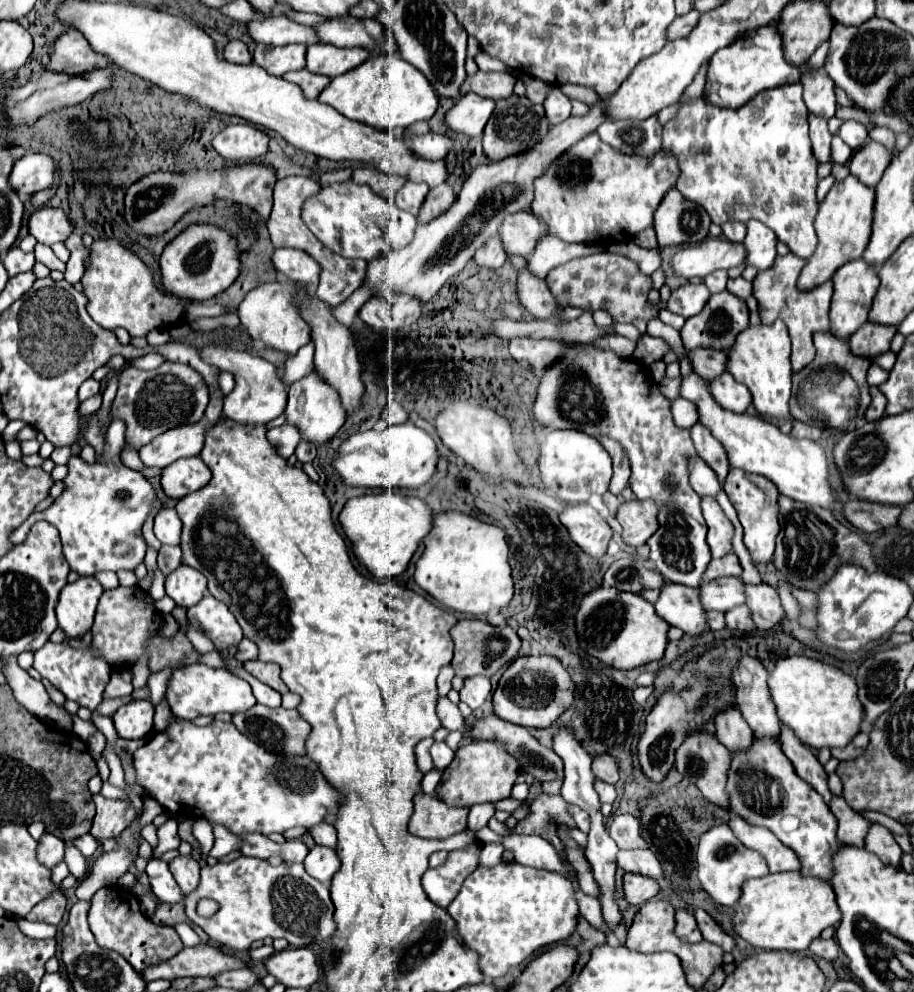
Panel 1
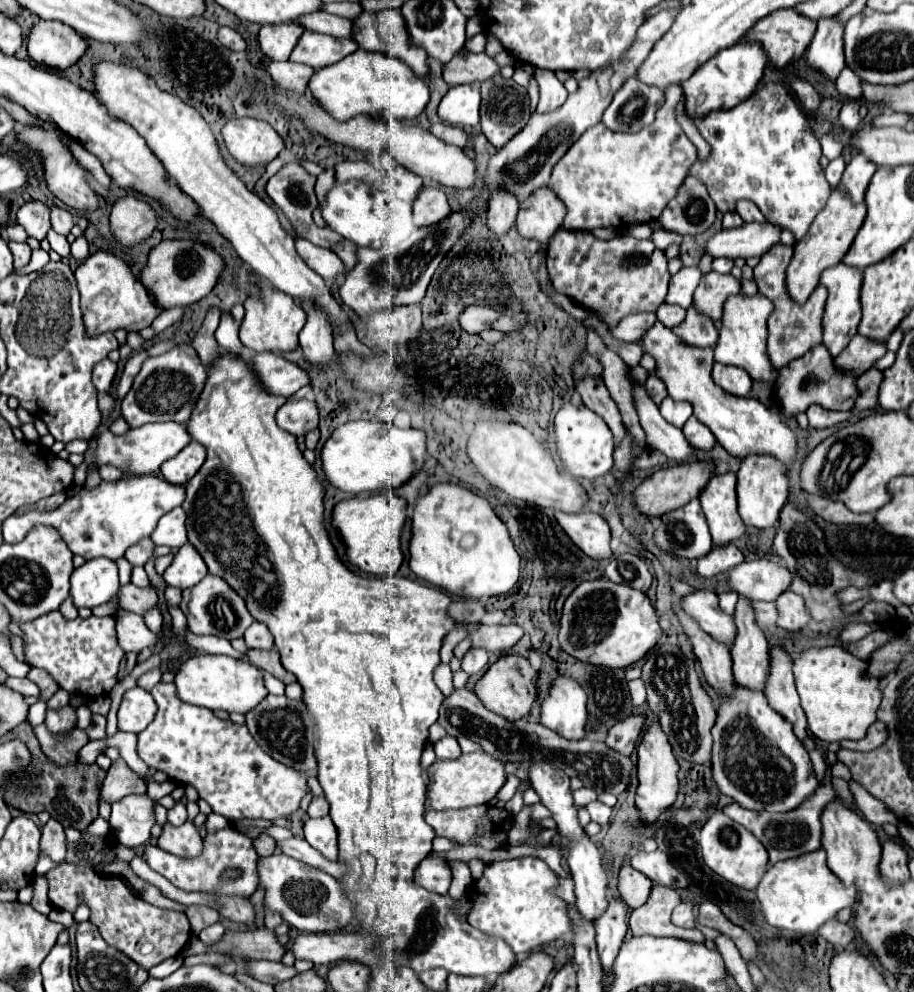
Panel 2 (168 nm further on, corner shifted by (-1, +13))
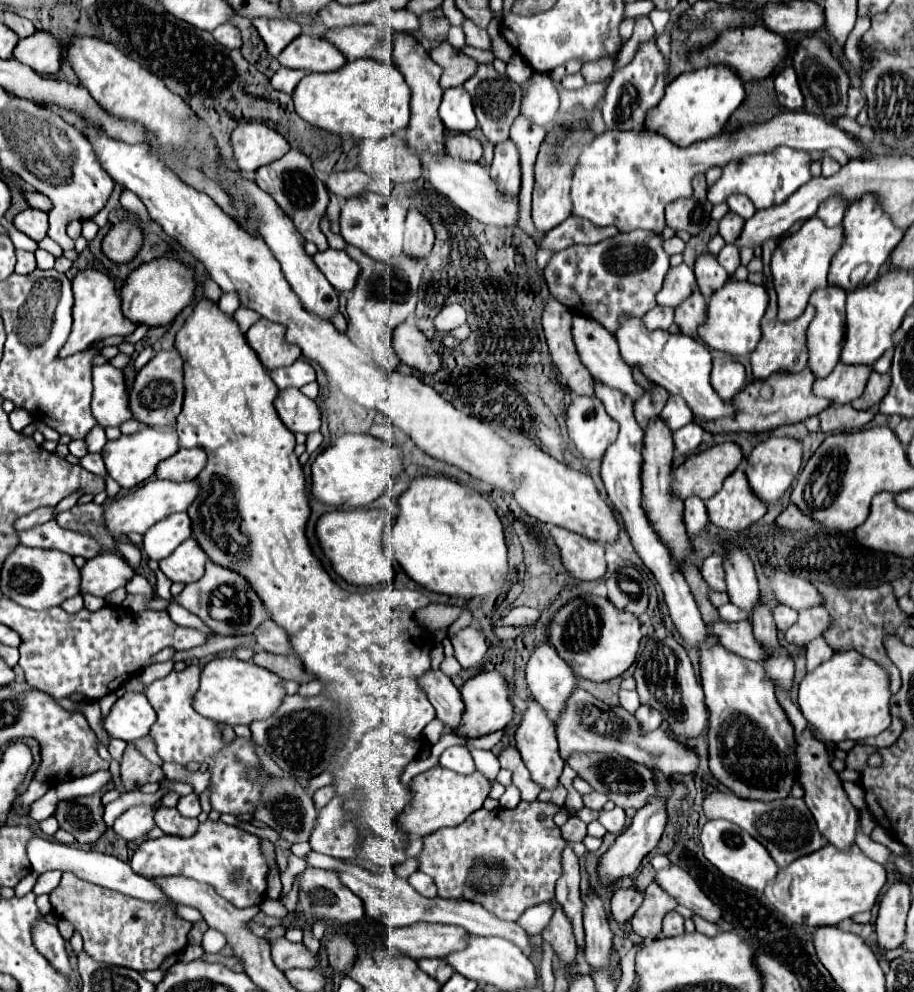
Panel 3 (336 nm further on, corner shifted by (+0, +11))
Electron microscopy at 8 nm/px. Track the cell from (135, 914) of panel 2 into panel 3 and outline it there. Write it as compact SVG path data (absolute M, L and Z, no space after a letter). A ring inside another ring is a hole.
M64 873L60 885L50 893L50 903L58 917L70 921L84 939L84 951L102 963L128 967L134 971L156 969L164 957L178 953L186 945L190 921L178 919L172 903L144 903L130 895L80 881L72 873Z

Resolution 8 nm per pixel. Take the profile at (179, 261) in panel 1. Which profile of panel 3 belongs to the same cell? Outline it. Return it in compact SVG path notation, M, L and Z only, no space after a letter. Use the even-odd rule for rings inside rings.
M166 257L154 259L150 263L140 265L126 277L120 289L122 313L136 325L148 325L148 327L168 325L192 301L192 295L194 295L194 273L190 267L186 267L176 259Z

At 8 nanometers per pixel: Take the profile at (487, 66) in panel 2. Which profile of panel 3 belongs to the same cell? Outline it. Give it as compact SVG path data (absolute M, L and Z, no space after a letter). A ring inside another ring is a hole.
M438 43L436 47L430 49L430 57L434 63L442 67L442 77L440 77L440 87L450 89L458 87L464 81L468 81L476 73L476 61L470 59L464 53L458 53L450 43Z

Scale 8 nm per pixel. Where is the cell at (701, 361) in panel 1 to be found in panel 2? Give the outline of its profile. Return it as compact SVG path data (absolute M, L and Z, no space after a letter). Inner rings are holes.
M693 307L687 309L687 317L671 331L679 337L681 343L689 347L699 347L699 349L707 349L707 347L713 349L719 337L715 323L709 321L709 317L703 317L701 313L697 313Z

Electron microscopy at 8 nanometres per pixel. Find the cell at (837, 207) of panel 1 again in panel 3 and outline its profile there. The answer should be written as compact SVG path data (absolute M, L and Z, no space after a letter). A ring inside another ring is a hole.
M812 217L796 233L778 241L776 253L772 253L772 259L770 259L770 273L772 273L774 291L778 295L780 321L798 319L804 313L812 291L828 285L826 275L828 275L830 259L840 249L842 237L844 237L844 231L840 225L826 227L818 217Z

